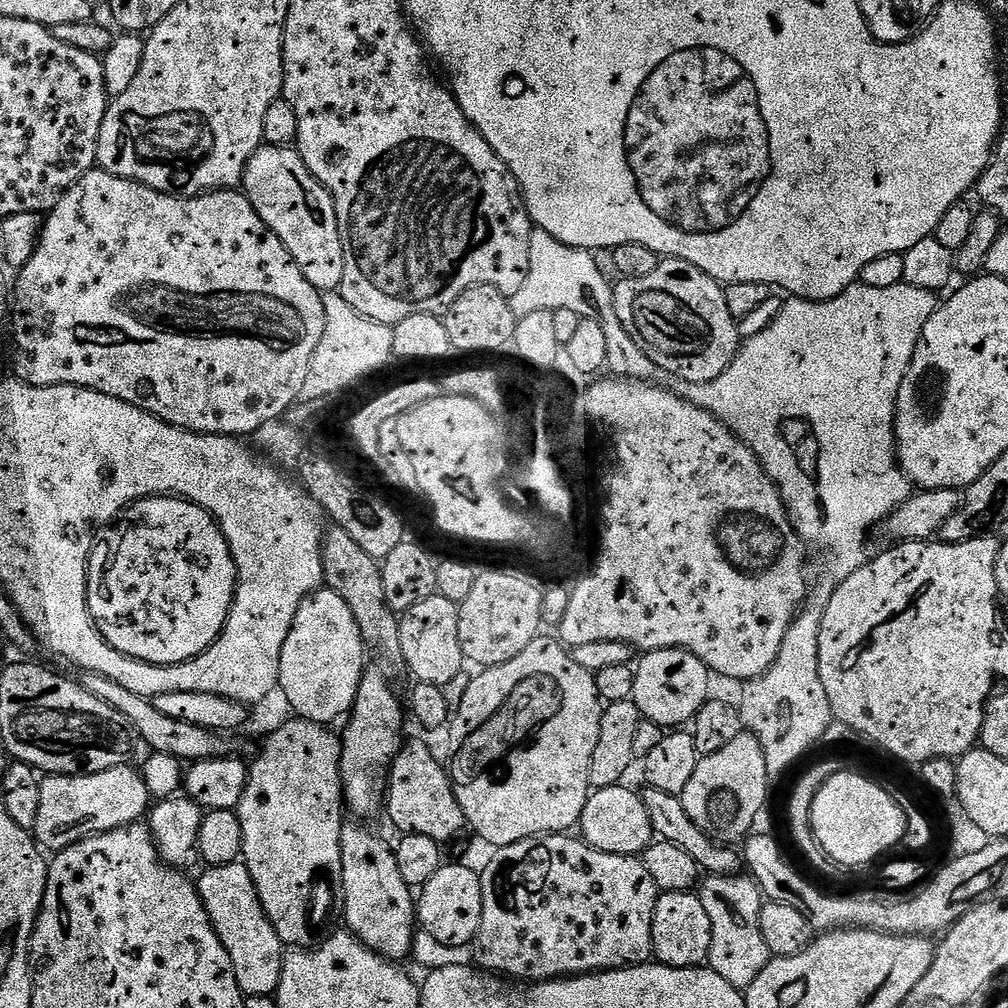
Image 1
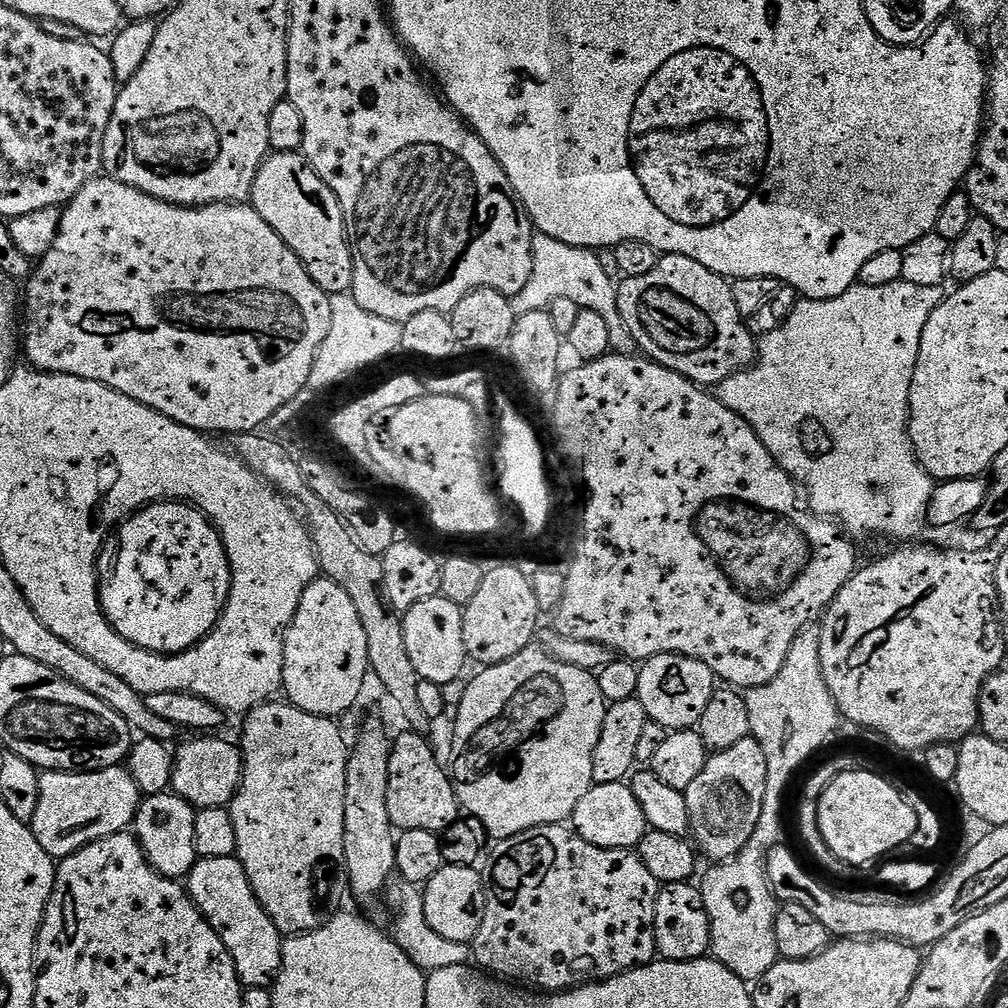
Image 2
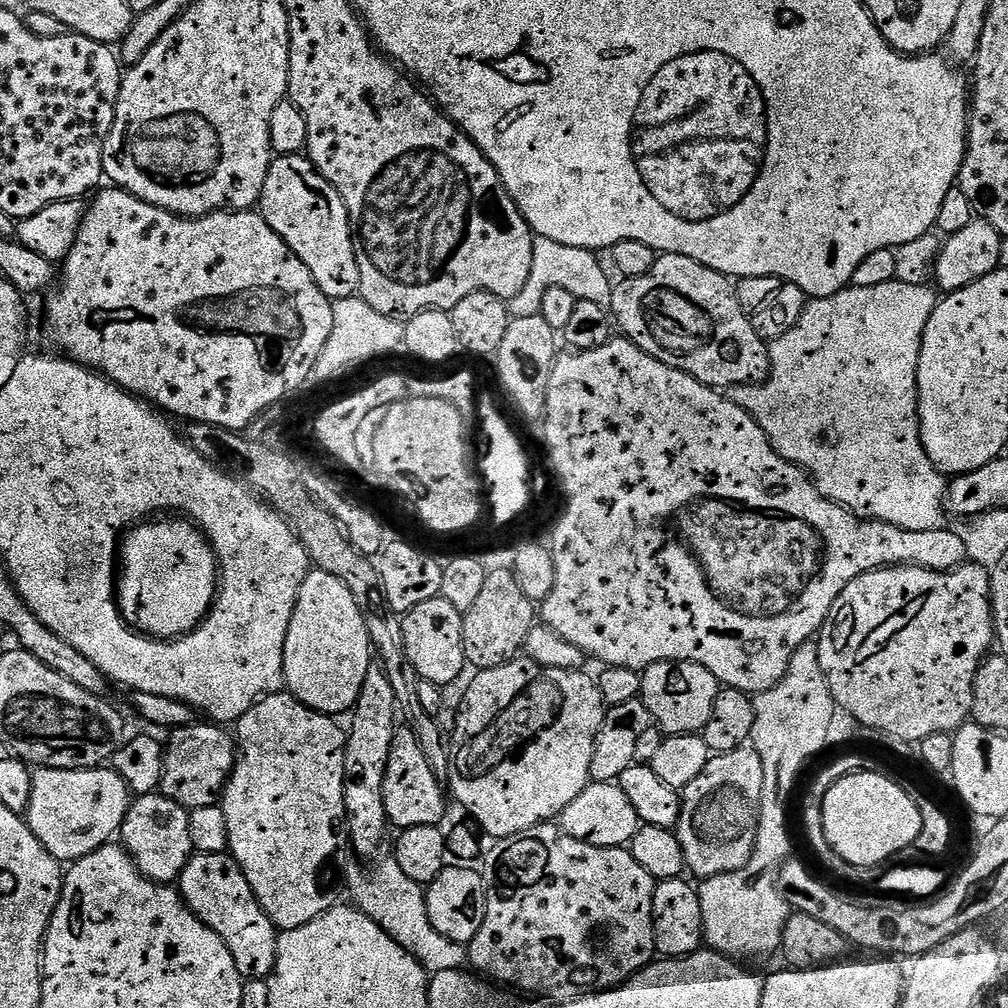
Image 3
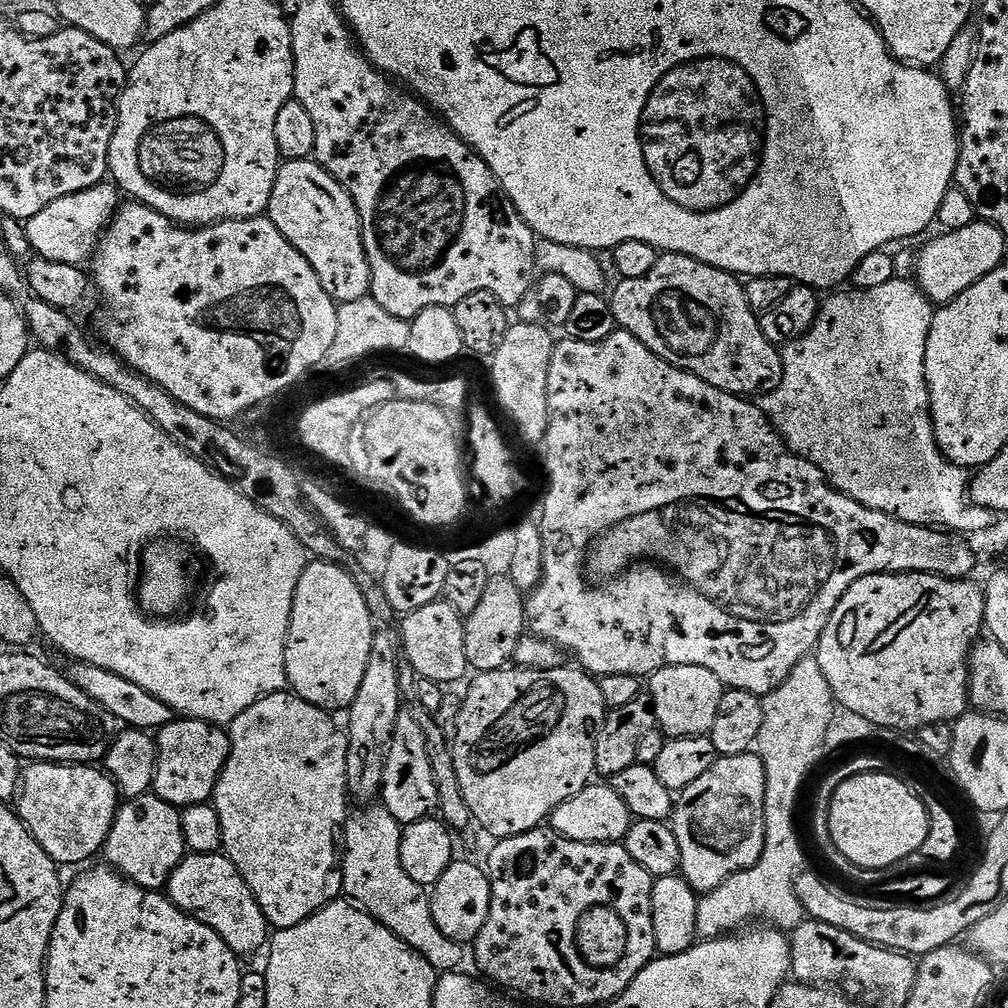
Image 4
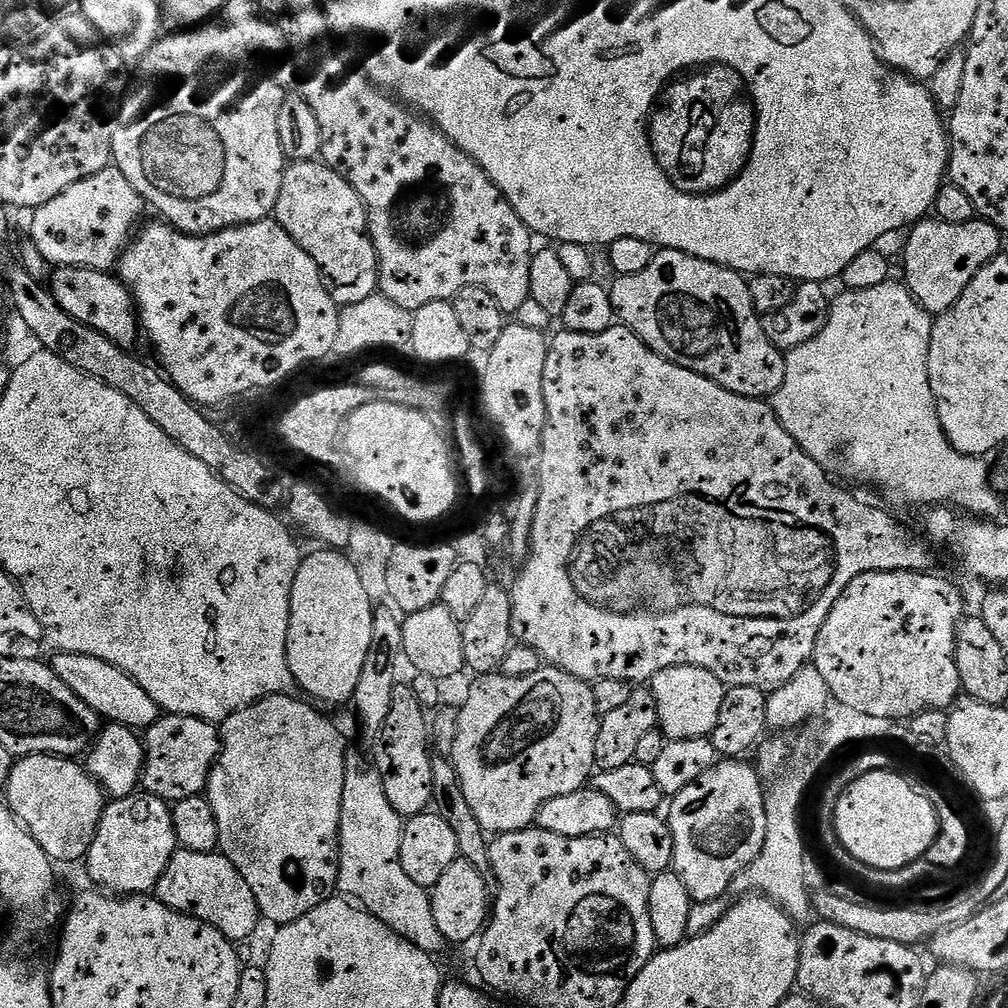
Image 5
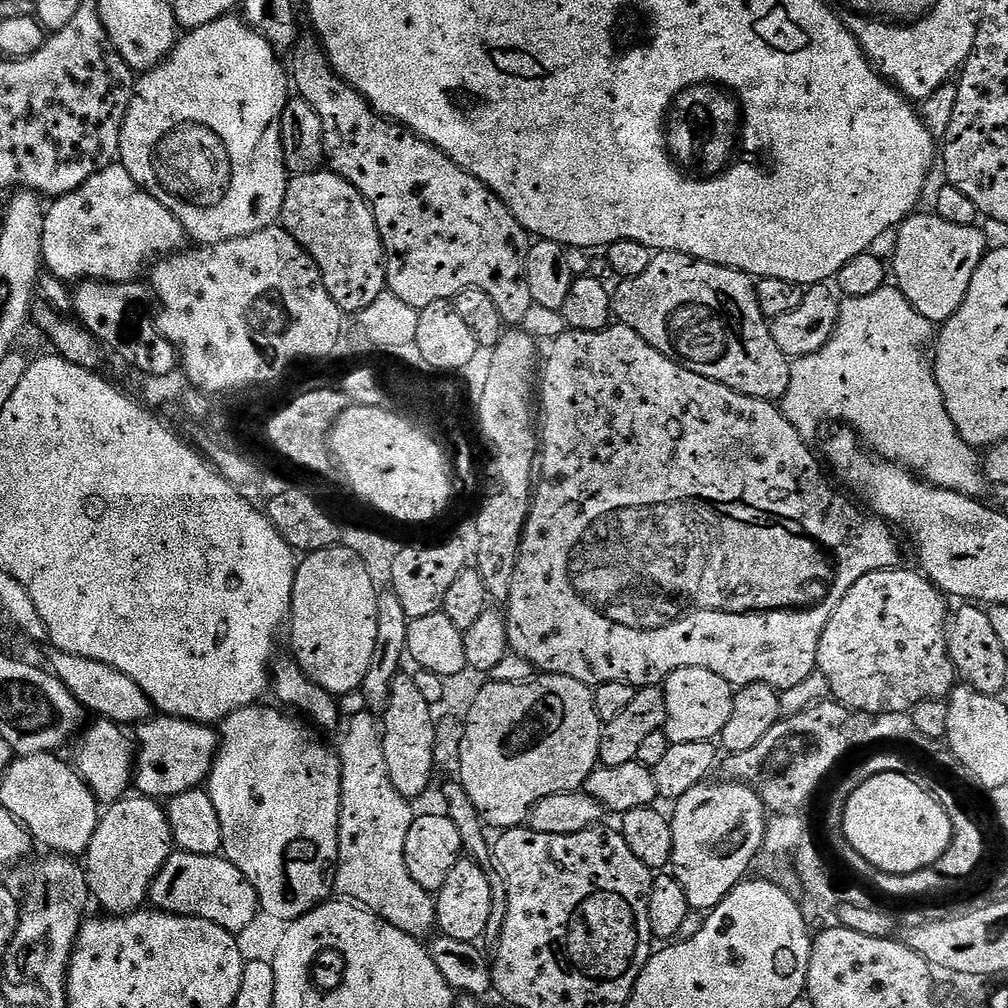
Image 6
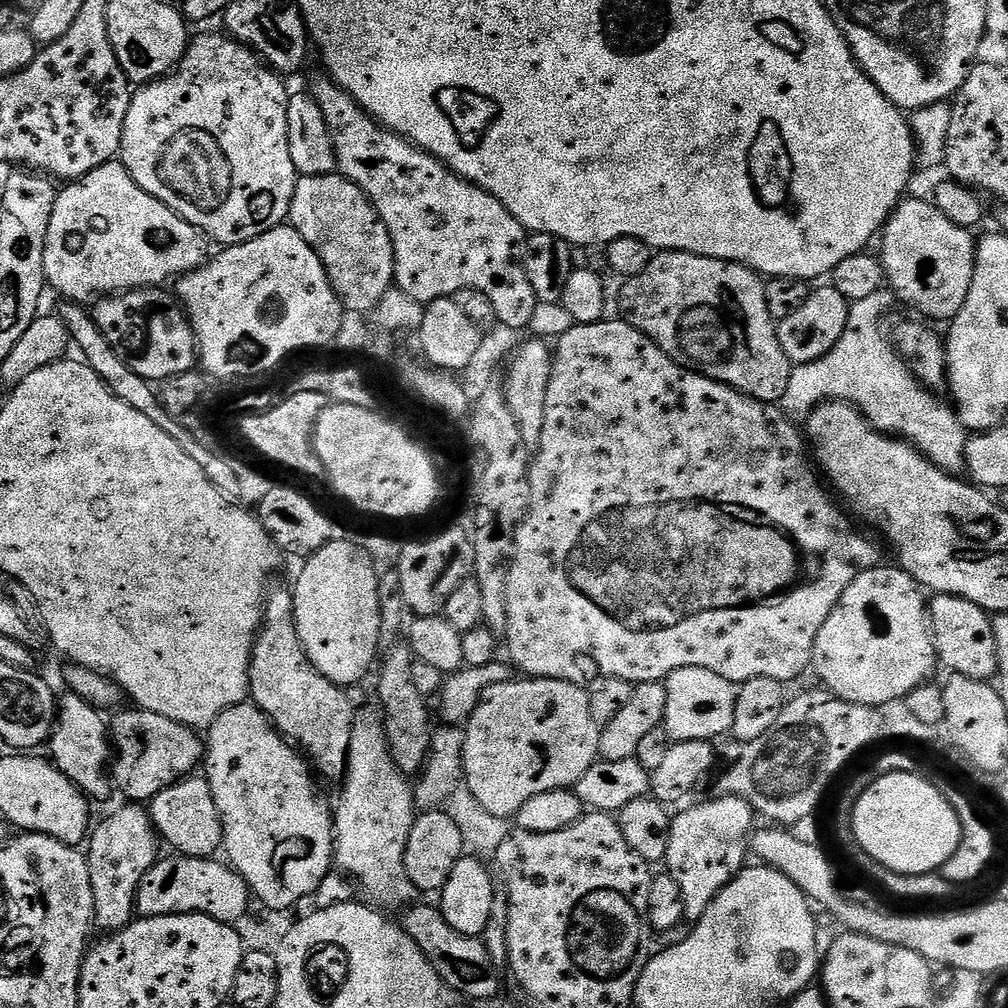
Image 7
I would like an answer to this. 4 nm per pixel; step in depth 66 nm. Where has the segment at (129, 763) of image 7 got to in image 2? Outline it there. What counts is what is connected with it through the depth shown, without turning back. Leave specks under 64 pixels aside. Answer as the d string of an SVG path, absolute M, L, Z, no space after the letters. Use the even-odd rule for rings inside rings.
M204 734L201 735L199 738L192 738L196 740L188 740L185 742L184 745L181 746L180 749L175 749L174 752L174 763L172 765L172 782L170 785L171 791L175 793L177 796L181 796L184 801L186 801L187 804L191 804L193 808L199 810L202 808L228 808L229 805L232 803L232 799L236 796L236 791L240 789L241 783L244 778L244 754L243 751L239 747L236 748L234 745L231 744L228 740L219 740L218 737L216 737L216 734Z

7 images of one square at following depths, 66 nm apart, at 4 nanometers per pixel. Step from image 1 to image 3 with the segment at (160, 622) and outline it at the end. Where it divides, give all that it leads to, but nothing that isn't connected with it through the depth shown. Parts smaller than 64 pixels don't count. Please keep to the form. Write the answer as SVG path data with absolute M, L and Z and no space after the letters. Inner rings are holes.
M156 518L151 522L141 522L123 537L118 556L118 603L129 628L145 636L170 640L193 632L212 611L218 591L216 551L211 540L191 520Z

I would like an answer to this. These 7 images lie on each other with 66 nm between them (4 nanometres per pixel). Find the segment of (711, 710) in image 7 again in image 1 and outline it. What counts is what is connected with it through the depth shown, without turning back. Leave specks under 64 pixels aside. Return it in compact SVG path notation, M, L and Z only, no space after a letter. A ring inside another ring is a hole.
M657 648L645 651L643 655L640 664L635 665L636 681L632 691L643 719L653 720L661 726L684 726L687 720L688 723L695 721L710 698L708 687L713 680L703 657L687 648Z

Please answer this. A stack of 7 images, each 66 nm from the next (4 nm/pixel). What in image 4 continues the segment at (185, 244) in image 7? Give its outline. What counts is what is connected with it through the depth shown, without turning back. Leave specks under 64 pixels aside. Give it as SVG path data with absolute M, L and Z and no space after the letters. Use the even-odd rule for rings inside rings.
M112 182L99 184L78 194L70 194L66 198L58 198L58 202L50 202L50 206L42 210L42 214L34 214L34 218L26 222L33 253L37 257L54 262L83 265L95 253L96 245L112 223L121 203L121 193Z

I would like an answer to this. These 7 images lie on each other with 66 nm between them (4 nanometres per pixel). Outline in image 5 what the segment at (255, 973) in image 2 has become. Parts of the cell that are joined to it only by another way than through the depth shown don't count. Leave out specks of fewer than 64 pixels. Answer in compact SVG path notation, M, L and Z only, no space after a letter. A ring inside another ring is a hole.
M177 850L174 858L170 858L170 866L166 866L166 874L162 874L162 878L156 883L154 895L170 910L184 912L187 916L214 926L214 930L233 942L250 939L255 934L256 927L262 924L254 890L246 886L246 878L238 874L234 862L227 860L219 851Z

